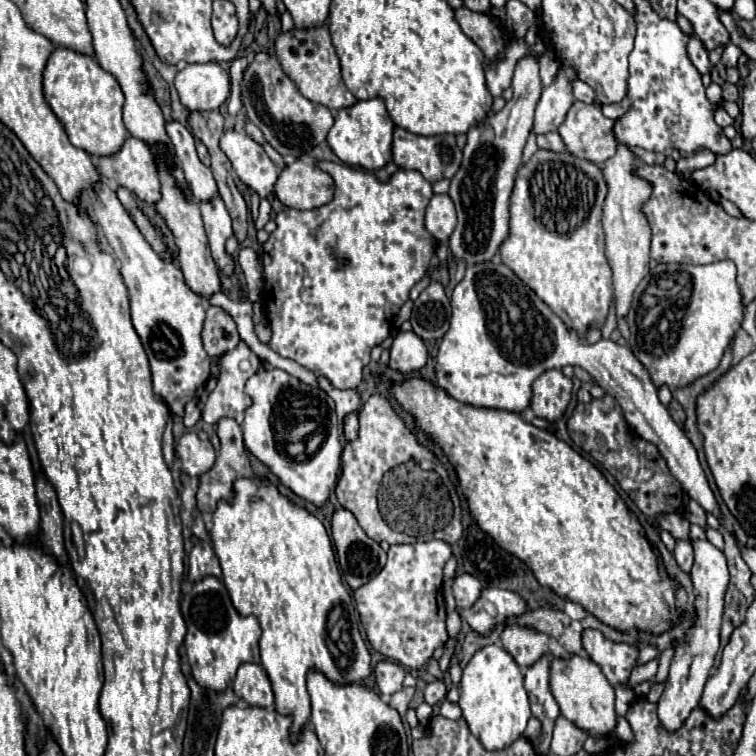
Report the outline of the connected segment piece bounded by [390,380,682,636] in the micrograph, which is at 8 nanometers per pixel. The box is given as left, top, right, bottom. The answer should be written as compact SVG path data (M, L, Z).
M424 380L396 384L390 394L414 414L418 428L442 446L454 464L464 496L468 498L470 514L478 526L500 548L524 560L542 586L552 588L560 598L580 604L600 622L620 632L640 630L658 636L680 622L682 612L676 606L680 584L668 574L662 576L656 548L646 538L642 524L590 460L548 430L526 424L520 414L462 404Z

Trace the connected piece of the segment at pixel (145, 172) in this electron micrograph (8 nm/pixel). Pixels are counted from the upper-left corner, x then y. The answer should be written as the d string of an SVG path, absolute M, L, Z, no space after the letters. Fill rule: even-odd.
M134 136L126 138L116 154L102 156L98 160L98 170L108 182L128 188L146 204L156 204L156 200L160 200L156 160L150 148Z

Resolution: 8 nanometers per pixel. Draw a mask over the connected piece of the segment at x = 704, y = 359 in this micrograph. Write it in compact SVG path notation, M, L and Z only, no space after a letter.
M720 260L706 266L694 264L658 264L640 282L634 292L634 302L628 312L630 326L630 350L648 368L656 388L686 388L700 376L710 374L718 368L724 350L742 322L742 296L736 284L736 266L732 260Z

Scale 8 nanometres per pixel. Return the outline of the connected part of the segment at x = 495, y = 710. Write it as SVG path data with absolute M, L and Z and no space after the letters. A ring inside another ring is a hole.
M486 646L472 656L470 664L462 670L458 704L470 732L490 752L504 750L508 748L508 744L516 742L524 734L526 722L532 716L528 694L524 688L524 672L514 662L514 658L500 646Z

